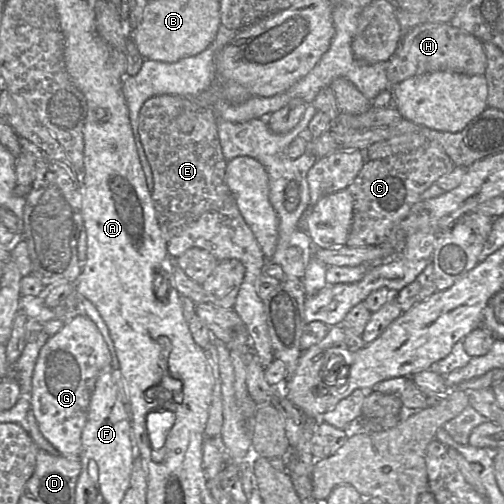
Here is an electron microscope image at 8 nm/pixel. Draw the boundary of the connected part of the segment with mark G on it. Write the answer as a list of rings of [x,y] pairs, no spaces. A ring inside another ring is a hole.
[[[82,314],[65,322],[41,347],[32,375],[30,409],[41,434],[60,455],[79,457],[90,398],[97,378],[106,370],[112,370],[111,354],[96,325]]]

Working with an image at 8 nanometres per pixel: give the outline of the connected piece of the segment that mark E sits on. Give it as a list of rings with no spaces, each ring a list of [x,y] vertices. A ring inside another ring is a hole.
[[[169,94],[156,95],[143,103],[139,113],[137,130],[153,174],[154,188],[151,196],[158,225],[170,257],[177,259],[188,249],[195,247],[207,250],[219,262],[237,259],[243,264],[245,275],[233,310],[246,326],[257,359],[264,368],[267,368],[275,358],[265,320],[264,301],[257,294],[257,282],[263,273],[267,260],[254,234],[240,214],[235,199],[226,184],[227,161],[221,150],[214,112],[208,106],[200,106],[192,98]],[[184,110],[195,112],[195,124],[190,133],[183,133],[176,126],[176,118]]]

